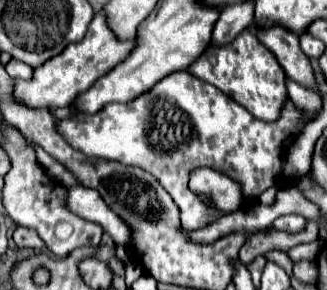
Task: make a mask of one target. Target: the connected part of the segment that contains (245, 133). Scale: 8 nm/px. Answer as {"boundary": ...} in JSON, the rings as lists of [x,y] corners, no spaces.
{"boundary":[[[179,70],[165,76],[133,102],[107,104],[97,114],[75,112],[71,120],[61,120],[59,130],[85,154],[111,158],[151,172],[179,206],[181,224],[189,230],[197,230],[217,220],[219,214],[207,210],[191,194],[187,188],[189,170],[199,166],[215,168],[241,182],[247,200],[257,200],[259,194],[281,176],[283,146],[291,146],[293,136],[301,132],[299,118],[301,114],[287,102],[279,122],[261,122],[219,88],[195,78],[187,70]]]}

